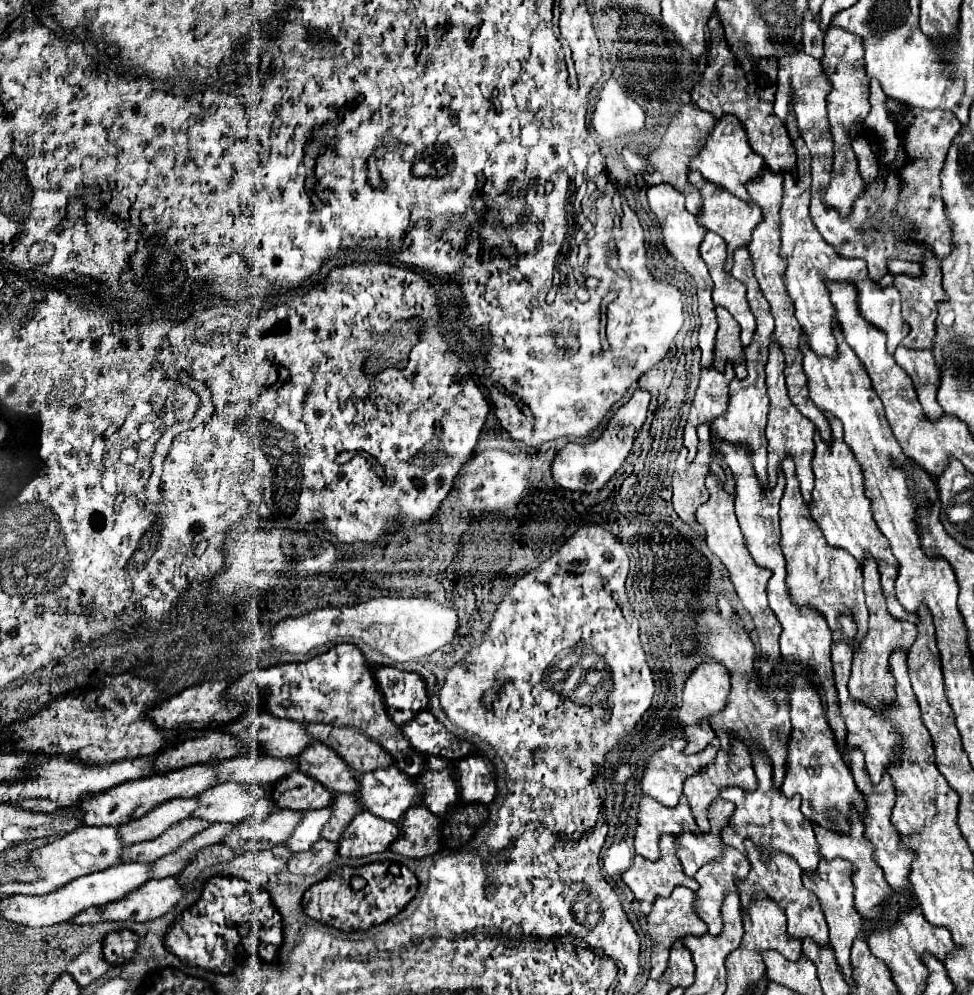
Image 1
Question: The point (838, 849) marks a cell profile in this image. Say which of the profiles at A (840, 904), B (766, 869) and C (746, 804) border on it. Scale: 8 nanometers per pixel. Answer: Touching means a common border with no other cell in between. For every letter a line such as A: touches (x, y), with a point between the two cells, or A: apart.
A: touches (851, 880)
B: apart
C: touches (817, 841)

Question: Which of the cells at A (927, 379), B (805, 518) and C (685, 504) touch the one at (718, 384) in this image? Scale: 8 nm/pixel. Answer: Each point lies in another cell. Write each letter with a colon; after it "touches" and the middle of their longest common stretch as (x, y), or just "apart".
A: apart
B: apart
C: touches (698, 439)

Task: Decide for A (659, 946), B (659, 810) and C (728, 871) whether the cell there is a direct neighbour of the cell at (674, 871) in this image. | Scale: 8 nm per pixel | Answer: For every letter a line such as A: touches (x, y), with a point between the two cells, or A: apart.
A: touches (672, 890)
B: touches (659, 848)
C: touches (697, 882)

